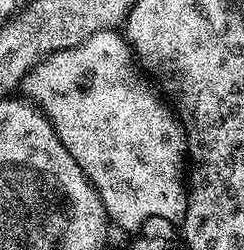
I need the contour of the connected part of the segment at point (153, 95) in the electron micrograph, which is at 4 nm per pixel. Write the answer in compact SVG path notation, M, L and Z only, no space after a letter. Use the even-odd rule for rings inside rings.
M104 30L83 40L83 44L75 44L75 48L48 54L25 74L20 89L25 90L24 97L55 128L63 148L71 152L71 160L83 168L87 180L97 189L110 223L134 232L152 218L177 223L184 219L187 208L185 129L181 126L180 118L166 105L162 95L139 69L124 33Z

